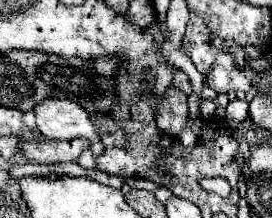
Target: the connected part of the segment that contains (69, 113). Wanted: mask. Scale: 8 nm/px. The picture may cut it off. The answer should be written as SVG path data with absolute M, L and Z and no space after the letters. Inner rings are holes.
M48 98L36 104L34 112L36 126L46 138L72 140L74 136L88 136L93 154L97 157L104 152L105 146L94 132L90 114L86 114L78 102L66 98Z

